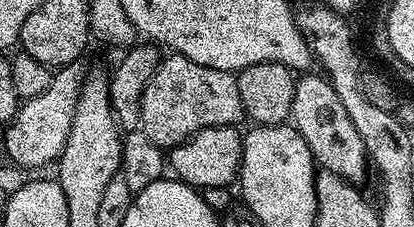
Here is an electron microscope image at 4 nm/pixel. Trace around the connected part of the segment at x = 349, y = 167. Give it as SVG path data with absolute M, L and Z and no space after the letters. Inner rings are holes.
M307 73L295 80L293 105L291 106L293 126L305 137L305 145L313 153L318 166L324 171L332 171L356 185L362 184L362 179L369 175L369 160L365 141L356 126L345 113L345 105L341 105L341 97L319 73ZM316 74L316 75L315 75Z

